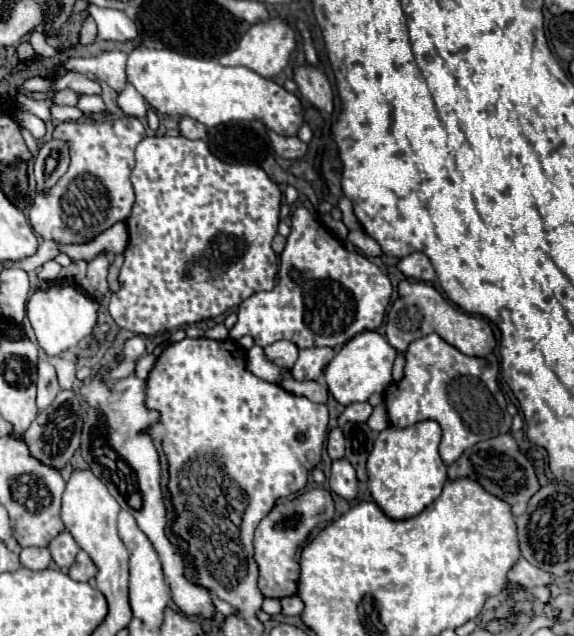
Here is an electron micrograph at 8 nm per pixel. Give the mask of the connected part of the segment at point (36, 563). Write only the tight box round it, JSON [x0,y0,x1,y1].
[19,548,51,570]

